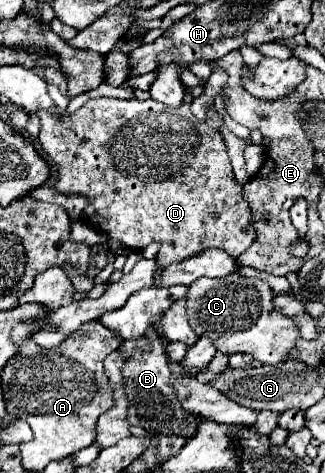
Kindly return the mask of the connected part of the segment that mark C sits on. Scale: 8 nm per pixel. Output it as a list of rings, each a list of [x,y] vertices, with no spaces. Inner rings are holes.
[[[229,274],[225,278],[199,278],[187,292],[189,324],[197,336],[213,340],[217,352],[229,356],[235,352],[251,354],[261,364],[279,364],[299,340],[293,320],[273,308],[273,290],[267,282]]]

